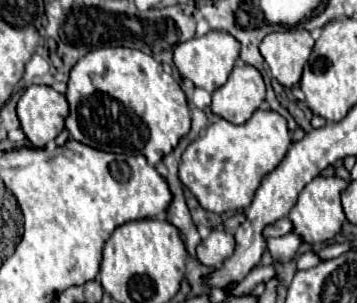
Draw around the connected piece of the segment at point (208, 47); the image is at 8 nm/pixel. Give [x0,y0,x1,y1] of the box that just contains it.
[173,31,239,93]

